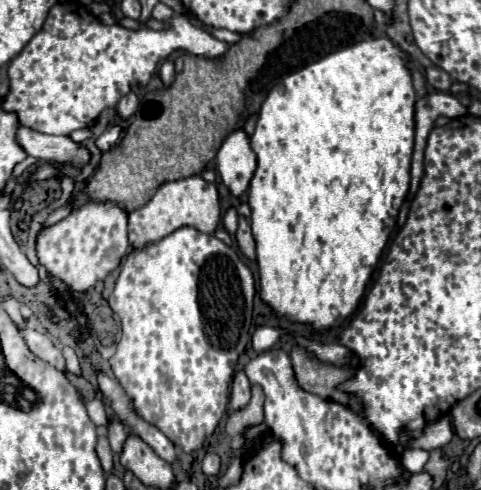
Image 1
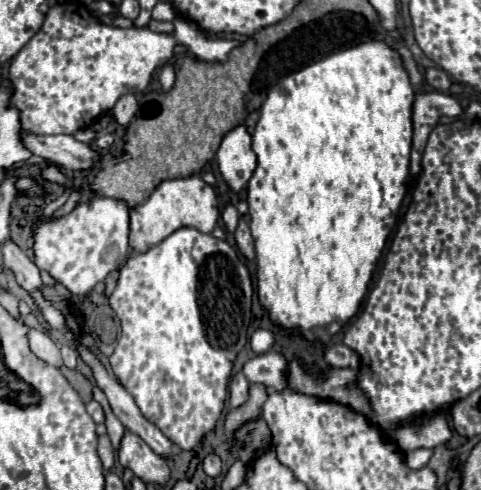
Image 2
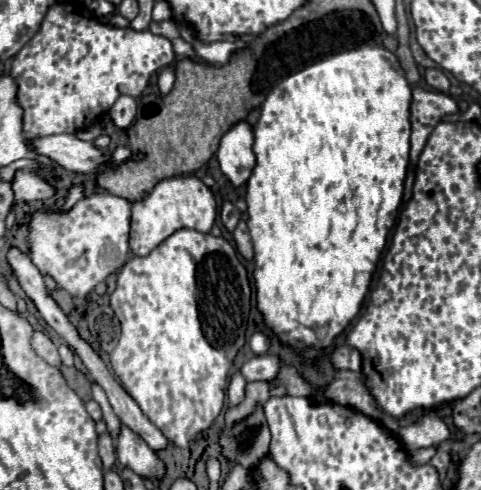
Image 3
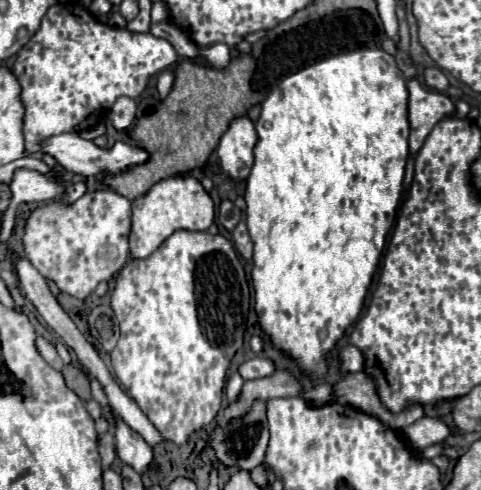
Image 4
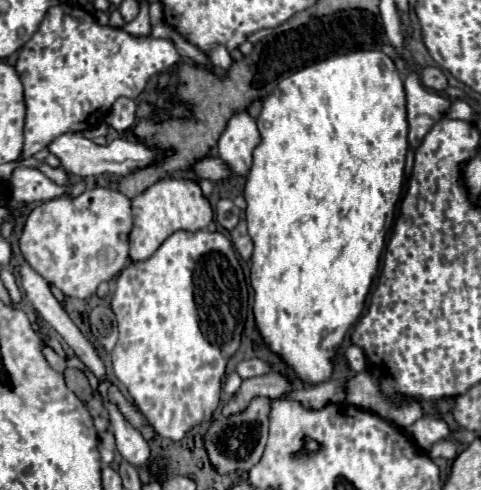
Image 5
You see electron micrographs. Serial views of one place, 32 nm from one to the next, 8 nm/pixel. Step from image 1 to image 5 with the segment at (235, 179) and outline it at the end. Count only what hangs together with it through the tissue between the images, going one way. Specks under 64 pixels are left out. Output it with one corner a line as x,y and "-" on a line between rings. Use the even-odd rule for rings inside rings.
238,112
228,120
218,140
218,156
232,174
244,176
252,166
252,150
258,142
260,134
254,118
248,112

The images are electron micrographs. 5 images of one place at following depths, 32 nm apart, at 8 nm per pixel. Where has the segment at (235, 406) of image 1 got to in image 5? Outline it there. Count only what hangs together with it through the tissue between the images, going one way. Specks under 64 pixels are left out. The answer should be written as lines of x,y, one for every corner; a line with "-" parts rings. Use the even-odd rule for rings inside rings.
236,372
228,374
226,376
226,382
224,382
224,396
226,398
232,398
240,390
240,384
242,384
242,378

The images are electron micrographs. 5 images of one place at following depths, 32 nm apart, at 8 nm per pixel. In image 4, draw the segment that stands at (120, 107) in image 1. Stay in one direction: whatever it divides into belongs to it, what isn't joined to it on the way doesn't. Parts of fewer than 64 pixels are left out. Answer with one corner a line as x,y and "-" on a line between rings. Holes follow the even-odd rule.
120,96
110,108
108,120
114,124
116,130
128,130
134,124
134,116
136,116
136,102
128,96

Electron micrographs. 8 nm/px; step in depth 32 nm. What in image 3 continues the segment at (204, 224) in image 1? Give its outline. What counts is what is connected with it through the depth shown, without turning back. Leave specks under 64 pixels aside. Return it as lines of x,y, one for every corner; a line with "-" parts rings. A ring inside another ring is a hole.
196,176
168,178
156,184
156,188
142,200
132,204
132,228
130,248
134,254
144,256
154,250
162,240
180,228
194,228
198,232
210,232
216,222
216,200
212,190

